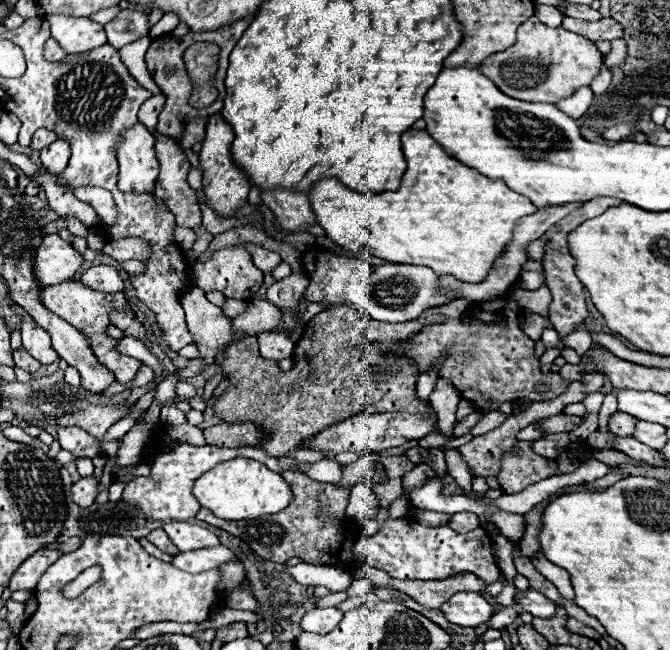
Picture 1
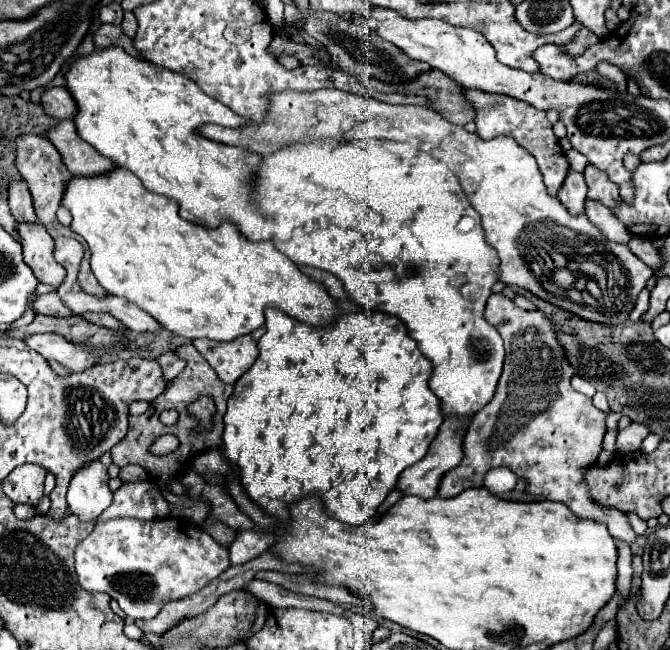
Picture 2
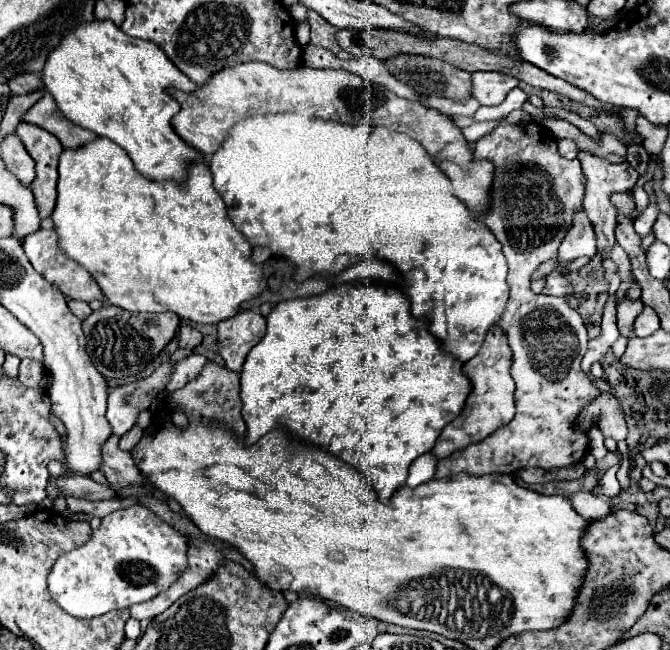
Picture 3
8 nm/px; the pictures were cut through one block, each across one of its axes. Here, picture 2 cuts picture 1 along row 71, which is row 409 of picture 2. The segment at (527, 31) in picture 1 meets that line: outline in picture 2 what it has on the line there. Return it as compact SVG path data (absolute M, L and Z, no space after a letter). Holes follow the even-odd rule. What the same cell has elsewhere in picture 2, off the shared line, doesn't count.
M494 294L488 298L484 318L494 326L504 324L504 348L506 348L504 372L498 380L494 398L480 412L474 414L472 424L468 426L466 438L464 438L464 460L458 468L450 470L442 478L440 488L438 488L438 496L452 498L466 488L482 486L484 474L488 470L498 468L498 466L506 466L518 478L528 480L526 492L536 494L536 496L544 496L546 500L564 502L578 518L606 524L608 532L614 538L634 542L636 534L630 528L628 518L616 508L596 504L588 492L588 484L584 480L584 468L592 466L596 462L598 454L602 452L602 440L606 434L606 422L604 422L606 414L592 404L592 398L576 392L570 386L570 380L574 376L574 368L566 358L566 350L558 342L556 326L552 326L552 320L548 316L544 316L544 312L540 312L540 310L528 312L528 310L518 308L510 298L506 298L502 294Z

